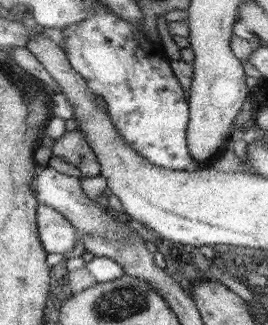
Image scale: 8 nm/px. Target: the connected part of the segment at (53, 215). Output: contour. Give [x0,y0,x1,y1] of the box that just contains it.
[36,204,78,255]

